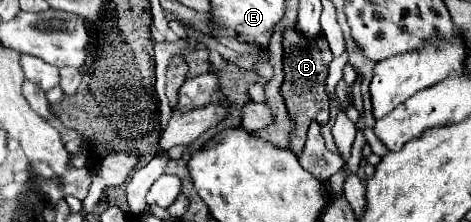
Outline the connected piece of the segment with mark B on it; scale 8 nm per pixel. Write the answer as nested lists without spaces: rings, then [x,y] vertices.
[[[297,29],[285,31],[283,47],[285,47],[285,63],[283,63],[285,65],[283,67],[285,69],[285,81],[283,81],[281,93],[285,97],[289,115],[297,121],[297,127],[291,135],[293,153],[301,155],[309,123],[319,121],[323,125],[329,119],[329,97],[325,93],[325,79],[327,79],[329,63],[333,61],[333,55],[331,55],[331,49],[329,49],[325,39],[319,39],[319,43],[315,43],[315,45],[307,45],[307,41],[303,41],[303,35]]]

